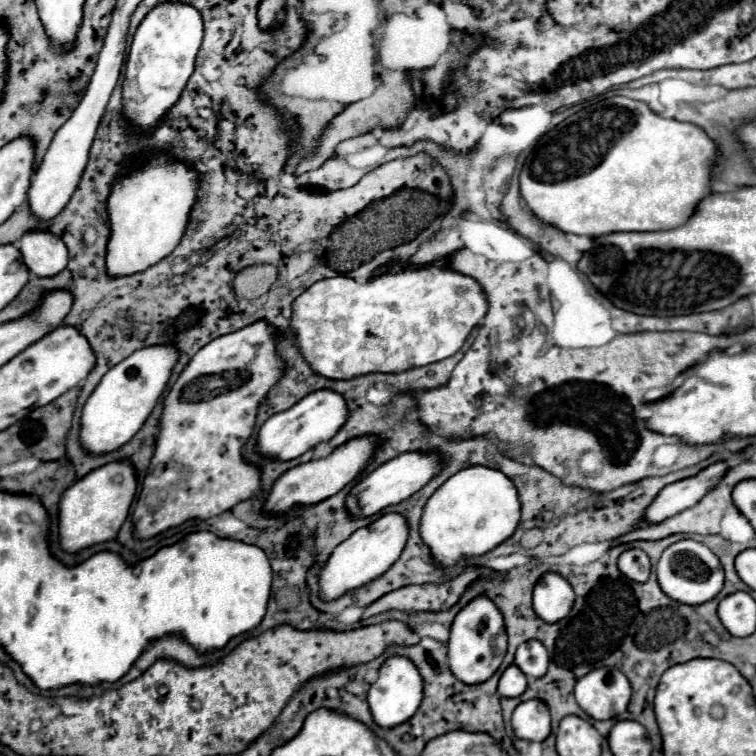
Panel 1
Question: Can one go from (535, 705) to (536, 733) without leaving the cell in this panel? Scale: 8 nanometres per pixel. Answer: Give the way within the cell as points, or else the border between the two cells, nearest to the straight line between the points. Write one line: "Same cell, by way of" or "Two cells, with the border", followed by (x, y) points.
Same cell, by way of (525, 720)

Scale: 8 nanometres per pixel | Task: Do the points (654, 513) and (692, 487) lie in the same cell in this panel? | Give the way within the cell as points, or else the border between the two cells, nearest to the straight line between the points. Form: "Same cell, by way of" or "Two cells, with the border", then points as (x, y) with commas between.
Same cell, by way of (666, 506)

